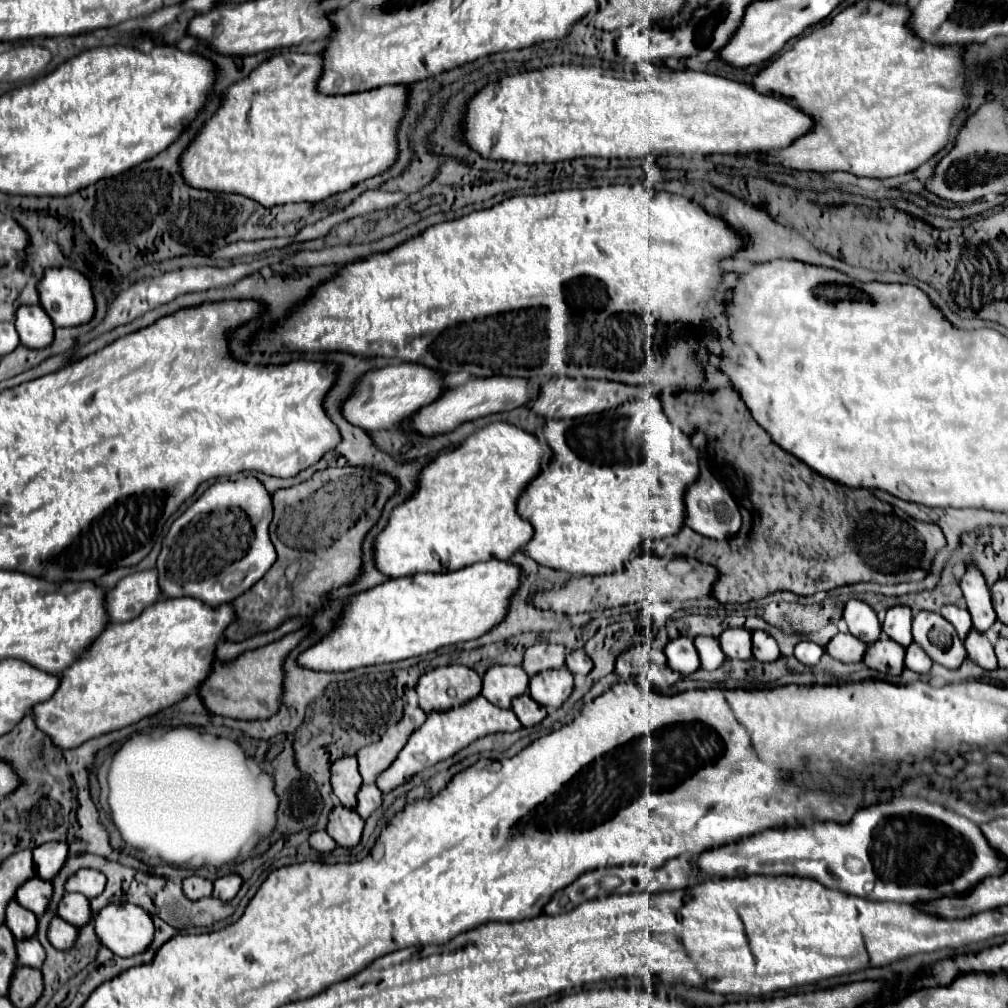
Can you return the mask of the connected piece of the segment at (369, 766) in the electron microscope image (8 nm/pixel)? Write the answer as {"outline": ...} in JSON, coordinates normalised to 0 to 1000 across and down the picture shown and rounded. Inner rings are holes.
{"outline":[[[406,693],[400,713],[394,719],[386,721],[374,737],[366,741],[358,741],[354,745],[356,767],[360,771],[360,779],[372,777],[374,769],[380,767],[394,753],[396,745],[402,741],[408,727],[414,725],[422,717],[424,709],[416,703],[416,699],[408,699],[408,697],[414,697],[414,693]]]}

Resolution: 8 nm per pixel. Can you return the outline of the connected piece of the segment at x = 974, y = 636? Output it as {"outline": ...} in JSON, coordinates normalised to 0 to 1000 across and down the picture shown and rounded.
{"outline":[[[967,624],[959,630],[957,634],[957,644],[959,650],[965,658],[969,658],[975,664],[989,664],[989,652],[985,646],[985,640],[979,636],[979,632],[975,628],[969,628]]]}

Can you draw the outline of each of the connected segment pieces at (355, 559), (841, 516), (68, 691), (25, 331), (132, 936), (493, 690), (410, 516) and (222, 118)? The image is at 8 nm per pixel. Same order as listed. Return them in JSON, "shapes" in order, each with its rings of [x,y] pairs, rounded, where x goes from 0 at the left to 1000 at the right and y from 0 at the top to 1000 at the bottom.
{"shapes":[[[[324,463],[291,485],[273,487],[273,515],[267,529],[277,553],[245,588],[231,596],[235,616],[225,622],[223,634],[241,636],[271,626],[291,612],[305,616],[324,596],[322,592],[328,584],[352,578],[360,570],[358,543],[364,529],[362,511],[368,511],[364,519],[370,521],[370,515],[376,515],[372,511],[378,511],[392,487],[392,475],[368,463]]],[[[715,372],[715,384],[711,384],[707,390],[672,390],[670,400],[672,406],[668,410],[666,400],[658,400],[664,418],[674,422],[674,426],[678,426],[682,432],[688,432],[689,426],[699,428],[703,434],[707,461],[713,467],[719,467],[719,461],[729,459],[739,467],[743,481],[741,497],[745,499],[747,523],[745,531],[739,533],[741,541],[717,541],[717,537],[689,531],[686,525],[678,525],[670,533],[674,551],[689,553],[695,559],[713,563],[713,576],[707,580],[707,592],[711,592],[715,598],[741,598],[747,594],[757,594],[759,590],[775,584],[791,590],[807,590],[811,586],[824,586],[828,582],[854,576],[866,576],[874,580],[914,576],[920,572],[930,547],[939,541],[936,527],[928,519],[912,519],[904,515],[886,501],[870,495],[862,485],[844,485],[813,471],[801,459],[775,445],[765,432],[757,428],[757,424],[751,428],[751,418],[745,414],[745,408],[721,372]]],[[[174,592],[158,594],[158,598],[152,598],[128,618],[110,618],[80,654],[61,668],[61,680],[55,689],[33,701],[35,717],[53,733],[53,737],[57,737],[57,741],[72,743],[92,731],[122,723],[142,711],[176,699],[205,674],[205,666],[209,666],[209,658],[215,654],[213,644],[217,636],[223,636],[221,622],[229,618],[229,610],[233,610],[229,598],[207,602],[193,592]]],[[[39,303],[19,305],[15,324],[19,328],[21,340],[29,346],[49,344],[55,336],[55,324],[51,320],[51,314]]],[[[124,896],[102,900],[94,912],[94,924],[114,947],[132,949],[150,938],[154,918],[142,900]]],[[[491,660],[479,670],[477,689],[497,703],[507,701],[507,693],[523,686],[525,672],[517,662]]],[[[489,418],[477,426],[473,426],[471,430],[467,430],[453,445],[445,447],[445,449],[439,449],[436,453],[432,453],[416,471],[416,487],[400,501],[392,503],[392,507],[388,509],[388,515],[386,515],[386,521],[382,523],[382,527],[374,533],[374,539],[372,539],[372,557],[374,557],[374,563],[378,568],[386,570],[386,572],[406,572],[406,570],[412,570],[412,568],[443,568],[443,566],[453,566],[453,564],[459,564],[459,563],[465,563],[469,559],[475,559],[475,557],[485,557],[485,555],[507,555],[509,549],[517,547],[523,537],[529,535],[529,523],[513,509],[513,497],[515,497],[515,491],[519,491],[519,487],[523,485],[523,481],[535,471],[535,467],[539,467],[541,459],[545,457],[547,453],[547,445],[535,436],[533,430],[525,430],[513,422],[507,422],[507,420],[501,420],[501,418]]],[[[283,51],[265,59],[245,78],[227,86],[219,108],[180,156],[186,182],[197,188],[239,191],[269,205],[291,199],[320,199],[388,168],[396,156],[394,126],[406,106],[406,84],[386,84],[346,94],[322,94],[314,86],[320,74],[320,63],[320,55]]]]}

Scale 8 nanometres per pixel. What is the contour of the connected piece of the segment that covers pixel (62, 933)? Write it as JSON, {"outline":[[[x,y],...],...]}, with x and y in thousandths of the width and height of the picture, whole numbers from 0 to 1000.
{"outline":[[[55,910],[55,912],[51,914],[49,934],[51,934],[51,938],[53,938],[55,941],[66,943],[66,941],[74,939],[76,930],[78,930],[78,924],[76,924],[70,916],[66,916],[66,914],[59,912],[59,910]]]}

